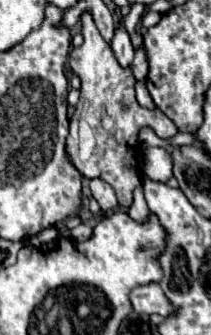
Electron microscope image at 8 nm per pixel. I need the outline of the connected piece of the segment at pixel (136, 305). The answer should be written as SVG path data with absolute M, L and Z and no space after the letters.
M146 284L146 286L138 286L130 292L130 302L134 312L138 314L160 314L160 316L168 316L172 314L172 306L166 300L162 288L158 284Z

